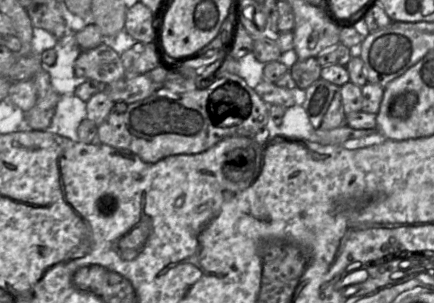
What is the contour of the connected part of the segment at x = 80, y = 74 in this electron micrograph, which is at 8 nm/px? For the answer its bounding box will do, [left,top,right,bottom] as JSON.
[74,43,125,84]

